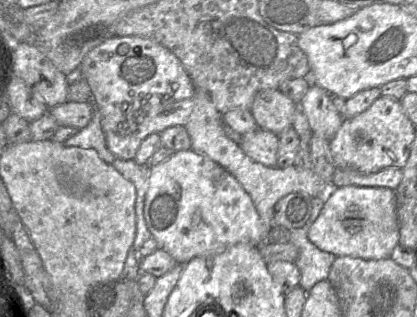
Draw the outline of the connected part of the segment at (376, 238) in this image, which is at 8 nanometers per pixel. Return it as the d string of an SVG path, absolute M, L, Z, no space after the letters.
M344 186L329 189L328 193L326 194L326 202L322 208L320 215L308 230L308 238L317 248L319 248L322 251L334 254L336 257L349 256L362 259L390 258L393 249L397 245L399 245L399 226L396 211L396 190L392 190L387 187L360 187L360 186Z

